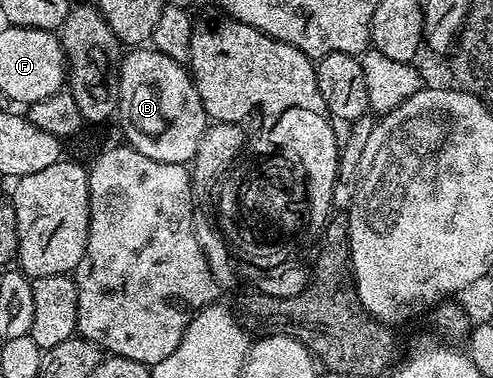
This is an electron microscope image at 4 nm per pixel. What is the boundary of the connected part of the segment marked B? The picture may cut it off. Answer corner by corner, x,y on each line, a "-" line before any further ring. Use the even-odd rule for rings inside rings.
132,49
120,60
120,105
118,120
124,126
127,146
154,161
167,163
191,164
198,153
204,131
210,126
202,97
198,97
196,82
191,77
189,68
181,60
171,59
166,53
155,49

